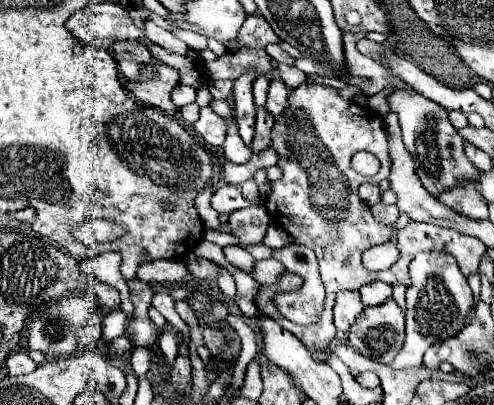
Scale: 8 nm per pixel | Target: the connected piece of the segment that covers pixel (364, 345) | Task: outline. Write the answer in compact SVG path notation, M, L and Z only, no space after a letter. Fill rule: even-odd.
M388 298L380 306L366 306L354 326L348 332L348 342L354 350L358 350L362 356L372 358L380 364L392 364L396 354L400 352L404 344L404 312L396 304L394 298Z

